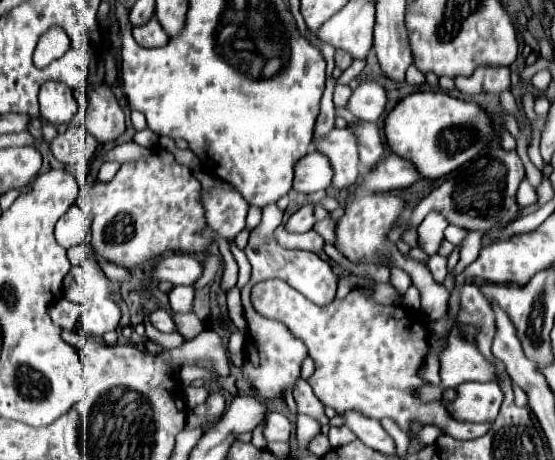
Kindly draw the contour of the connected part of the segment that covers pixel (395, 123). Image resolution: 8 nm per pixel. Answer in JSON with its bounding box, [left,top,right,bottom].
[384,91,494,179]

